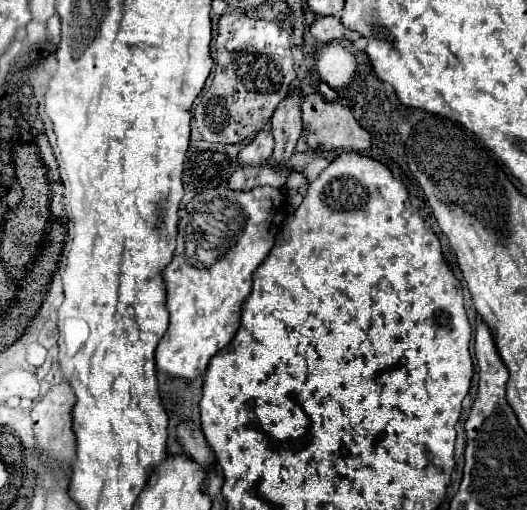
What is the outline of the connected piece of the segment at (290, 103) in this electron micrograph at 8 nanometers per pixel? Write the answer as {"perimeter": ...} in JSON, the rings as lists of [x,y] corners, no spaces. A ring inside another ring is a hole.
{"perimeter":[[[288,92],[288,98],[284,98],[276,112],[272,114],[270,122],[272,122],[272,134],[276,140],[276,148],[272,158],[278,162],[278,166],[286,164],[296,148],[296,140],[300,138],[302,132],[302,94],[298,92]]]}

